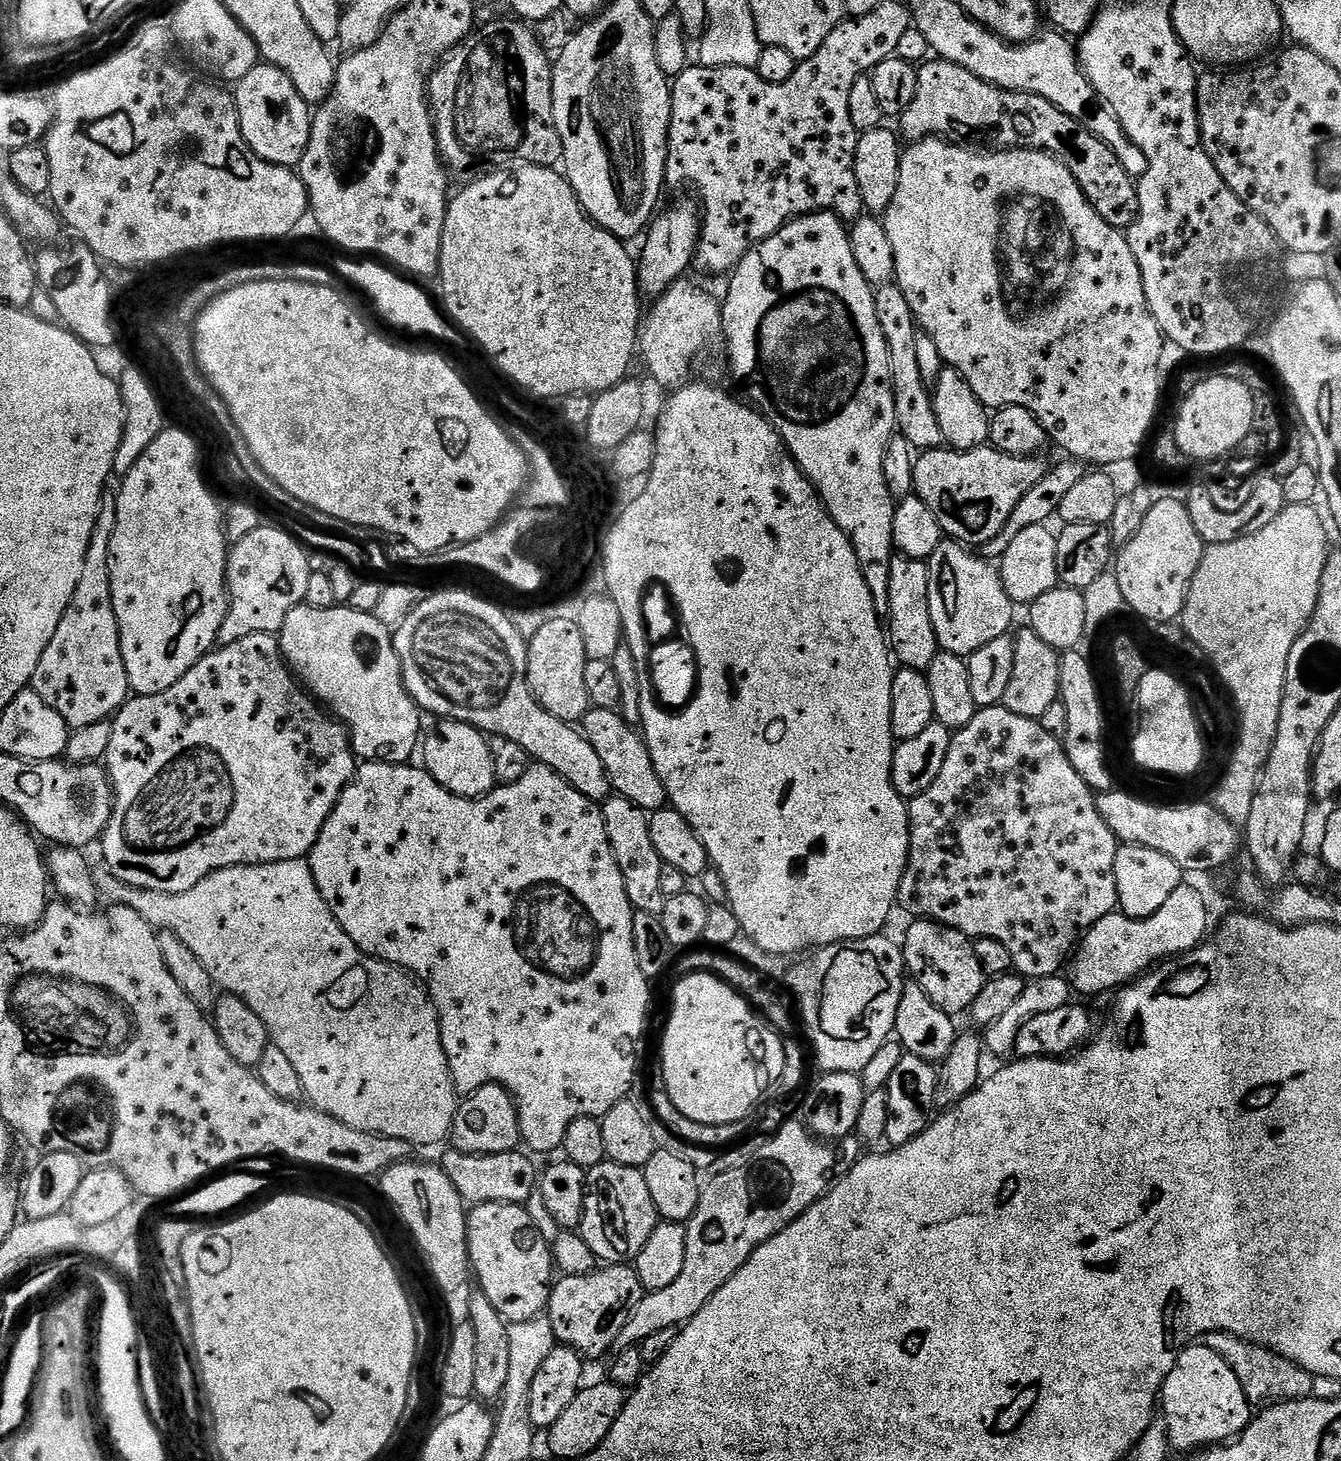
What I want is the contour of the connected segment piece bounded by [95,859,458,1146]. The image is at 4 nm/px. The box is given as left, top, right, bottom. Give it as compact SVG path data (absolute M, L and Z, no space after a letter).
M307 859L287 860L286 862L274 862L273 864L239 864L233 868L223 868L217 872L212 872L198 886L190 886L182 894L166 895L165 892L155 892L154 890L142 890L114 878L114 874L107 870L97 871L96 891L101 897L104 896L112 906L138 910L146 922L150 922L152 927L165 932L178 934L190 950L194 950L198 962L210 970L210 978L215 982L217 989L223 990L229 996L236 996L266 1026L271 1043L290 1058L294 1070L298 1070L298 1078L302 1078L304 1095L310 1101L311 1107L317 1112L324 1112L327 1116L333 1116L338 1122L350 1126L354 1130L372 1132L375 1136L389 1136L405 1140L407 1144L419 1146L419 1144L440 1144L449 1139L452 1134L452 1123L456 1117L458 1107L458 1093L456 1083L452 1081L450 1066L446 1058L446 1050L442 1046L440 1037L440 1019L436 1013L436 1008L432 1001L428 999L428 993L409 973L403 968L398 968L394 964L389 964L387 960L379 960L377 956L367 956L359 946L351 940L342 930L338 918L326 906L326 898L318 890L314 882L314 874L309 866Z

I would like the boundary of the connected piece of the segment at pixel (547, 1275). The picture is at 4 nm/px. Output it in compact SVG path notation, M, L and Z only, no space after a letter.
M478 1204L468 1212L468 1262L471 1271L474 1273L474 1280L480 1283L479 1291L484 1293L486 1298L490 1300L490 1304L494 1306L498 1314L508 1324L517 1324L518 1322L526 1322L533 1320L536 1315L543 1313L548 1307L548 1299L552 1293L552 1285L554 1283L554 1263L553 1249L550 1247L549 1241L534 1226L534 1222L530 1218L527 1207L519 1204Z

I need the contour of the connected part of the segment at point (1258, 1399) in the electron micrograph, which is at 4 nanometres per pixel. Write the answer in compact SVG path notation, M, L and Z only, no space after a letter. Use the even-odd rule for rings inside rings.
M1211 1332L1202 1338L1202 1342L1234 1370L1238 1382L1242 1385L1243 1393L1246 1394L1249 1404L1253 1406L1272 1401L1309 1399L1315 1393L1313 1392L1316 1384L1315 1377L1268 1348L1238 1339L1237 1336L1227 1335L1225 1332Z

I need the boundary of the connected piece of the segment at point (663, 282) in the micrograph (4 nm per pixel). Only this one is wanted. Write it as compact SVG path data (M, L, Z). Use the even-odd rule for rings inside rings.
M695 199L692 200L674 201L648 225L643 237L644 249L641 250L640 256L638 252L638 283L641 297L660 297L672 283L685 275L684 271L688 267L693 267L696 247L700 241L702 208Z

